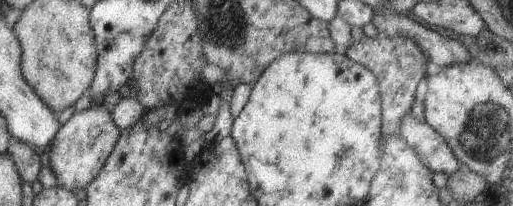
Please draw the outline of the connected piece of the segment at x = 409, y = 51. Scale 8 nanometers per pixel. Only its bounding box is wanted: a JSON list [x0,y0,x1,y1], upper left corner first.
[342,34,429,135]

